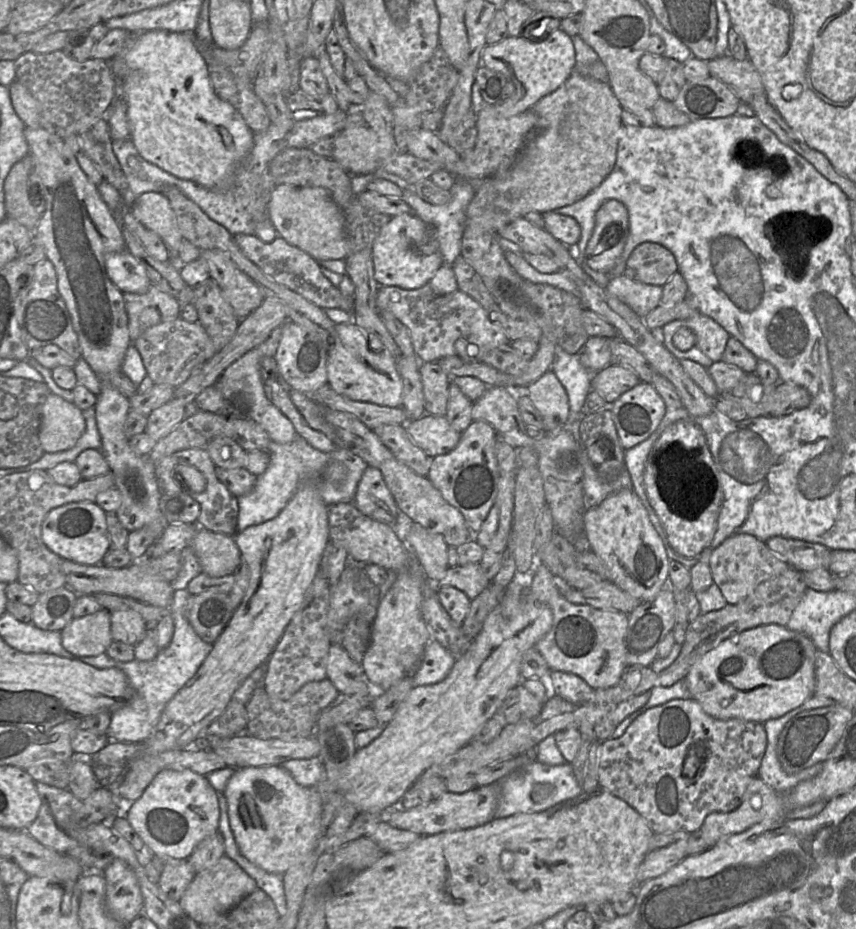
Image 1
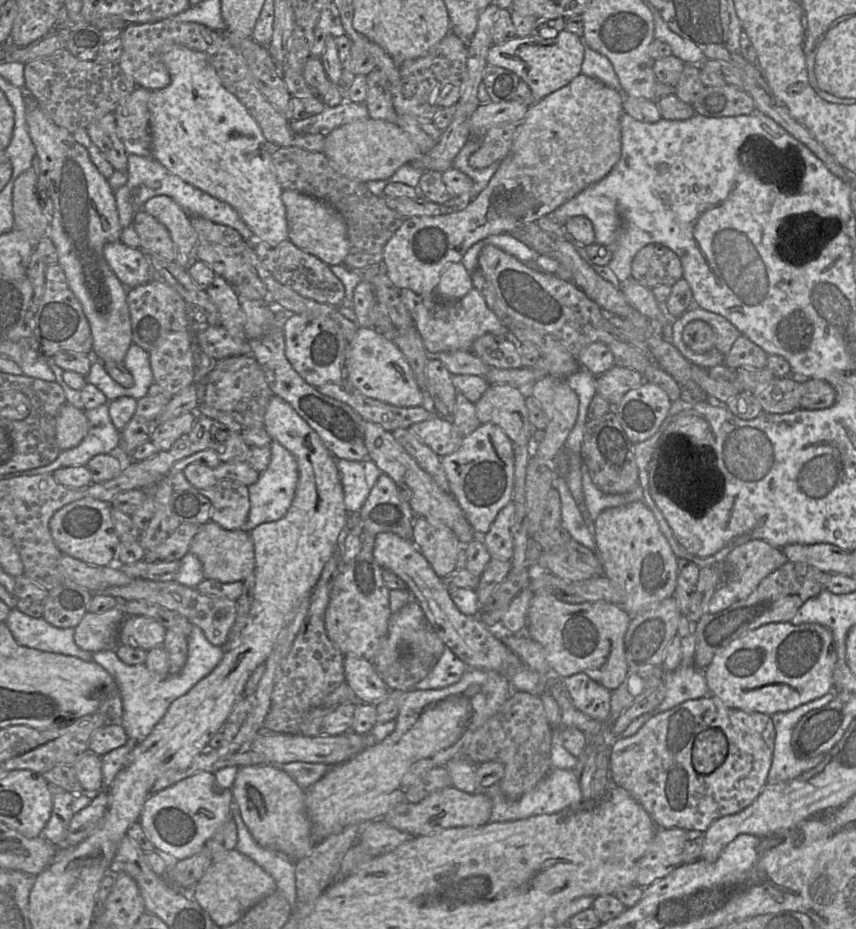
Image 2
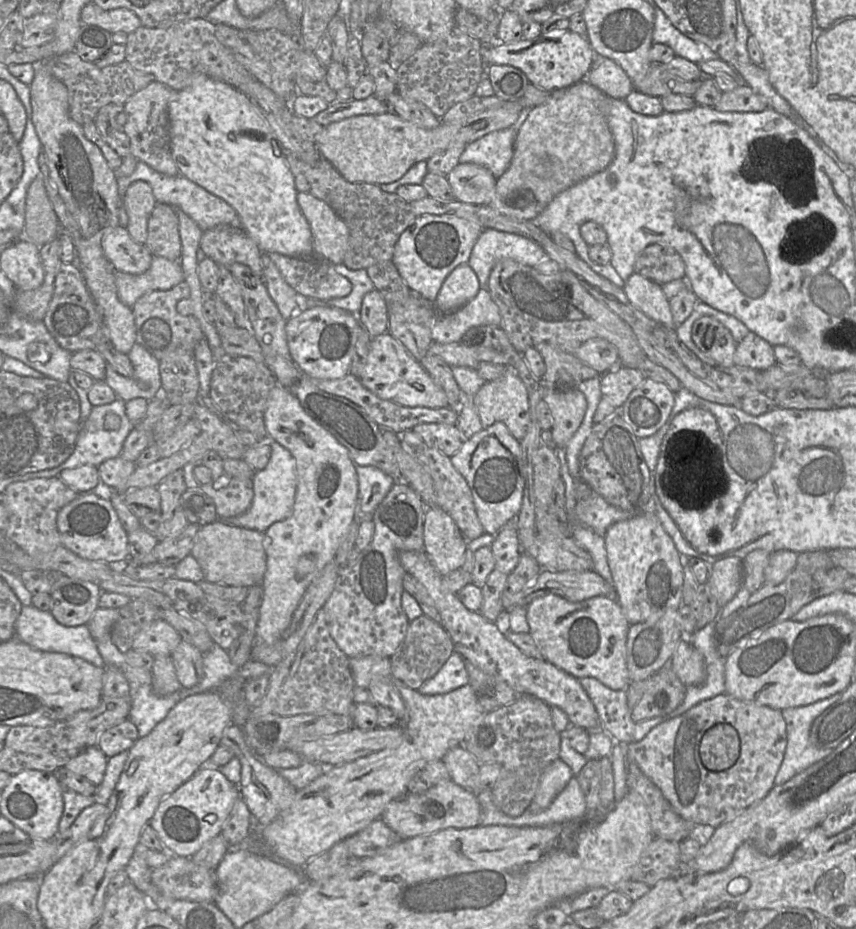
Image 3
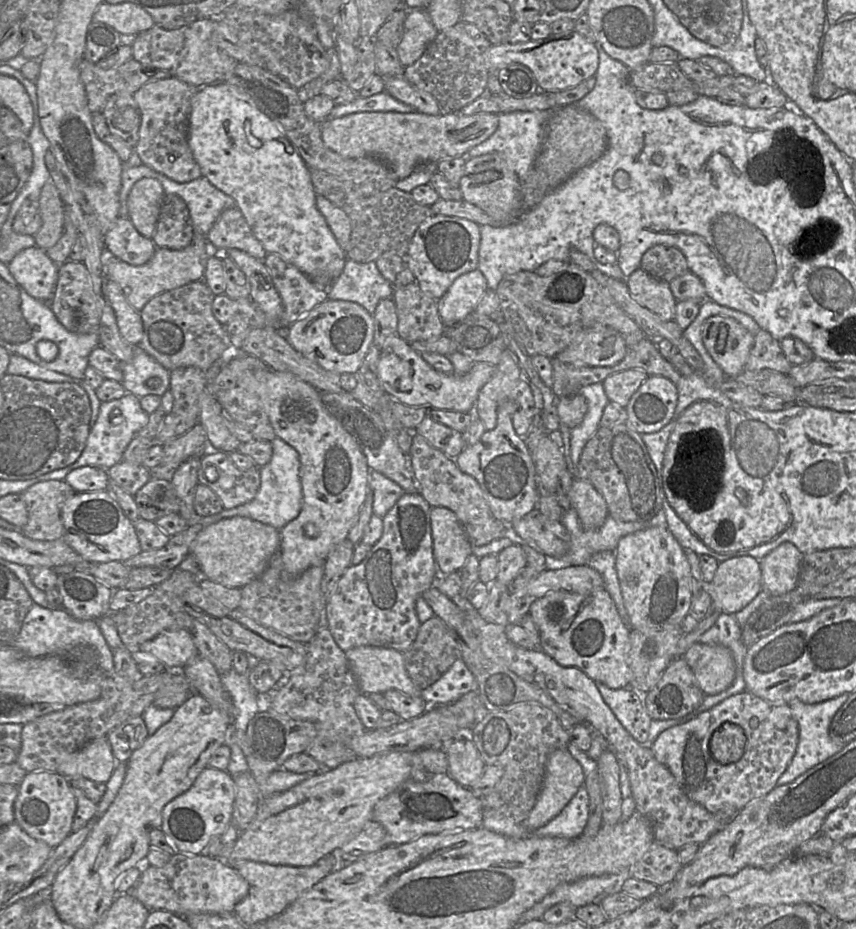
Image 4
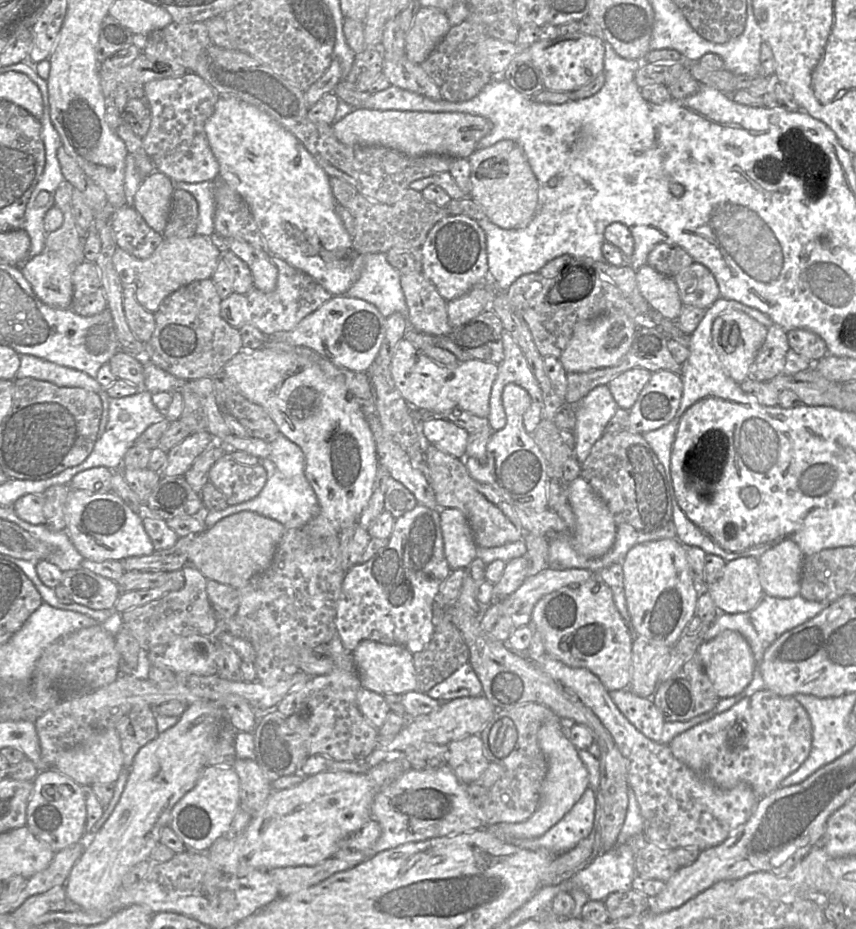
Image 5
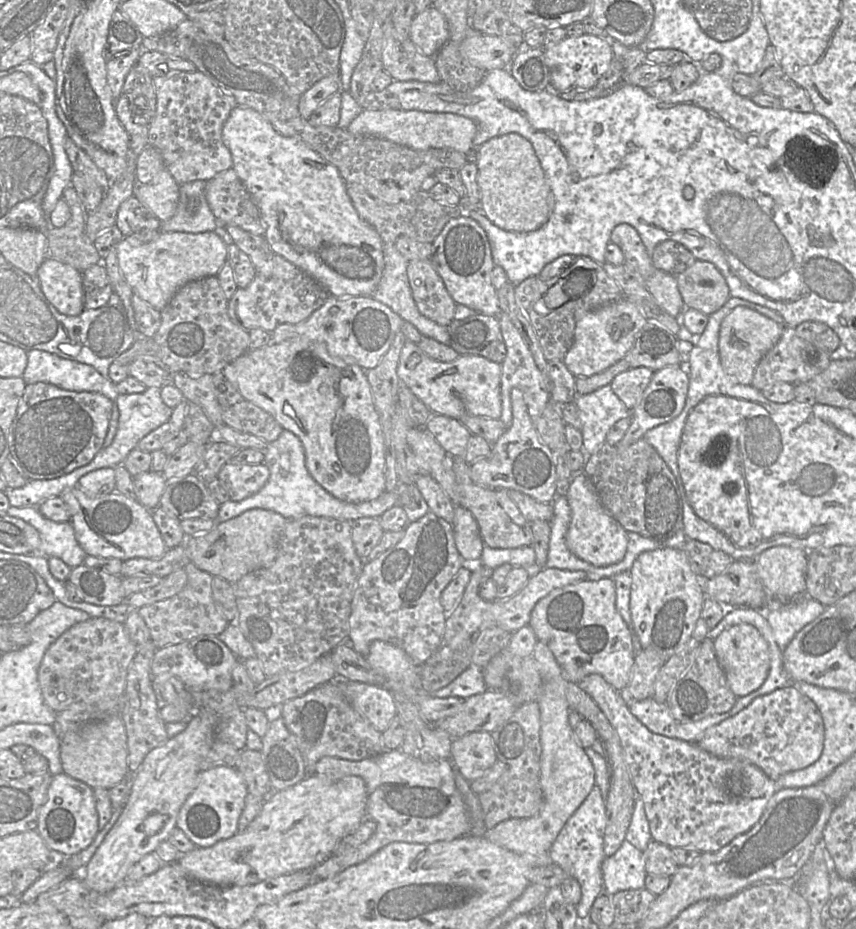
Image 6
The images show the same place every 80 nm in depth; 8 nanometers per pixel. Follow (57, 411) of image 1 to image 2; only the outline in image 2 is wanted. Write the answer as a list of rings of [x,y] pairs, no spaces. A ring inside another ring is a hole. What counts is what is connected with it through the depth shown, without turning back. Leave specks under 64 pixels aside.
[[[66,403],[57,417],[56,441],[61,451],[77,446],[88,433],[84,411]]]

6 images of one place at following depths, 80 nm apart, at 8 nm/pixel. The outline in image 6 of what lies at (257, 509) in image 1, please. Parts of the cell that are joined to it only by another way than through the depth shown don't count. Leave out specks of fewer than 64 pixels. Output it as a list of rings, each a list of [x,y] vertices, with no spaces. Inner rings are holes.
[[[283,430],[275,441],[268,443],[264,450],[263,463],[269,469],[269,479],[265,485],[258,492],[243,500],[230,500],[221,504],[216,523],[232,519],[255,508],[272,510],[287,520],[302,516],[317,516],[353,521],[361,517],[379,518],[386,510],[398,503],[398,495],[395,490],[384,491],[373,500],[359,503],[343,501],[332,496],[309,474],[303,444],[295,434],[288,430]]]

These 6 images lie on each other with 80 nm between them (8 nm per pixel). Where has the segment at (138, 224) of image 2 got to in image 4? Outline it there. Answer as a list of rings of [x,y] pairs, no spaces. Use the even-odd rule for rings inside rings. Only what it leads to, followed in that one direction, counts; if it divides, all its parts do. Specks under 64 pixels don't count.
[[[178,195],[165,197],[152,240],[157,249],[181,250],[194,238],[194,227],[185,201]]]

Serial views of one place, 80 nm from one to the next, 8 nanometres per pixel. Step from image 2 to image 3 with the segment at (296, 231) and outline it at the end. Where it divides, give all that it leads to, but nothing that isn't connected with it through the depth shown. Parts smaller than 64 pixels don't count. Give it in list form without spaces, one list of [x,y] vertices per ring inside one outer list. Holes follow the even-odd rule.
[[[298,192],[296,199],[311,229],[314,255],[333,265],[343,263],[349,240],[347,224],[327,203],[311,194]]]

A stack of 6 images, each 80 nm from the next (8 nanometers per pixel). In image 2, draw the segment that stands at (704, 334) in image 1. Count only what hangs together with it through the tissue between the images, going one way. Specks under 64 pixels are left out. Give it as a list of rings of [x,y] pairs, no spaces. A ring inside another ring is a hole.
[[[692,306],[688,311],[695,320],[704,321],[711,326],[715,337],[714,349],[727,356],[736,339],[741,336],[741,332],[729,320],[717,313],[701,310],[697,306]]]

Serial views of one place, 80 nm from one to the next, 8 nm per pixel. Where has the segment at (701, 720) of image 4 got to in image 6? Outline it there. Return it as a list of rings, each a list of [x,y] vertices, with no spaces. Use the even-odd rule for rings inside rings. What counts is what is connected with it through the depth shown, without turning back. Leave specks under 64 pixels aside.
[[[791,685],[755,698],[739,713],[709,727],[696,744],[719,758],[746,760],[776,782],[782,775],[819,759],[824,745],[824,723],[815,703]]]

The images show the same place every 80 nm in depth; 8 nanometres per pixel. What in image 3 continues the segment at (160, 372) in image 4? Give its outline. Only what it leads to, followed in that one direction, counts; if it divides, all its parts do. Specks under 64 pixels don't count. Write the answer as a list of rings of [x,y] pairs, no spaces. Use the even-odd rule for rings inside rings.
[[[137,343],[129,351],[128,357],[134,368],[131,378],[120,375],[107,364],[103,381],[114,390],[118,399],[125,402],[135,398],[154,399],[156,392],[162,388],[159,360]]]

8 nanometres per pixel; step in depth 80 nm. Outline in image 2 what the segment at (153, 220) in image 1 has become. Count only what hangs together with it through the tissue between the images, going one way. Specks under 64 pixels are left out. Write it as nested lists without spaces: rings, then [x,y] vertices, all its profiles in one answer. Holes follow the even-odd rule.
[[[157,195],[148,199],[141,209],[168,229],[175,251],[175,261],[187,269],[193,263],[192,258],[199,244],[199,237],[191,224],[190,215],[166,195]]]

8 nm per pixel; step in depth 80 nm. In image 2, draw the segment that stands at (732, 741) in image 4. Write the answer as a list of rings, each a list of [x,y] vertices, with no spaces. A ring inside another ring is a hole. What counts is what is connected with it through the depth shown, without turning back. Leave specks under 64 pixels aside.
[[[717,728],[701,732],[692,747],[692,764],[700,774],[710,774],[726,759],[728,742],[724,733]]]

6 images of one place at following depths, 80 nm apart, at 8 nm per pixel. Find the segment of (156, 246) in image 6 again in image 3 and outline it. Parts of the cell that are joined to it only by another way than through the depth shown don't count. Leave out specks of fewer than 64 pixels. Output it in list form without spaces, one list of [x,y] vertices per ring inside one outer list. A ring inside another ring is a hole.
[[[155,256],[149,269],[142,274],[130,274],[114,270],[118,296],[132,308],[143,295],[156,290],[169,290],[184,281],[178,260]]]

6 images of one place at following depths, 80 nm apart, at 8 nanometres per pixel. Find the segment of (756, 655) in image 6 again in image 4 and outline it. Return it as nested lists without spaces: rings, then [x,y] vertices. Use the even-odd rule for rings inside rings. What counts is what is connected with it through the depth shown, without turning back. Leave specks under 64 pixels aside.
[[[696,643],[682,657],[705,695],[716,695],[734,682],[736,665],[729,649],[718,644]]]

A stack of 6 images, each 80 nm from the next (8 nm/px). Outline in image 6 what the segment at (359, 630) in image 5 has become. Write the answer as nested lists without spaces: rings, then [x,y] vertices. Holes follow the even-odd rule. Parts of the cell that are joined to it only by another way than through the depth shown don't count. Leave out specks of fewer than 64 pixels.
[[[431,511],[409,522],[403,538],[395,546],[364,563],[351,601],[348,635],[351,646],[366,657],[370,644],[380,640],[403,649],[416,665],[425,662],[438,649],[445,633],[447,612],[441,604],[441,594],[464,567],[464,562],[455,545],[451,523]]]

